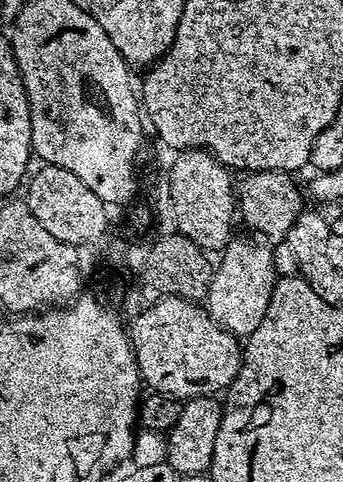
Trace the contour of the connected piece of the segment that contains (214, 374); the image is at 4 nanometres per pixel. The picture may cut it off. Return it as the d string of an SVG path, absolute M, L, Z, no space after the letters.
M164 297L146 304L145 310L128 326L129 342L133 344L133 354L141 372L141 380L154 393L176 397L184 403L190 397L211 397L221 395L241 370L243 345L233 334L228 333L222 325L211 319L204 304L188 301L182 297Z

